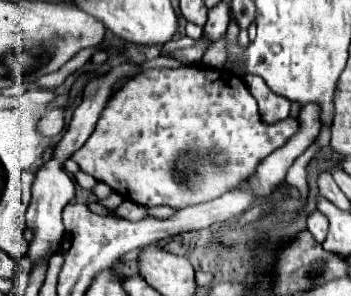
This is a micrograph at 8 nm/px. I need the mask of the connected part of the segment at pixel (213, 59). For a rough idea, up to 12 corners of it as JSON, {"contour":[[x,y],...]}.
{"contour":[[226,34],[210,44],[200,64],[223,69],[228,58]]}

